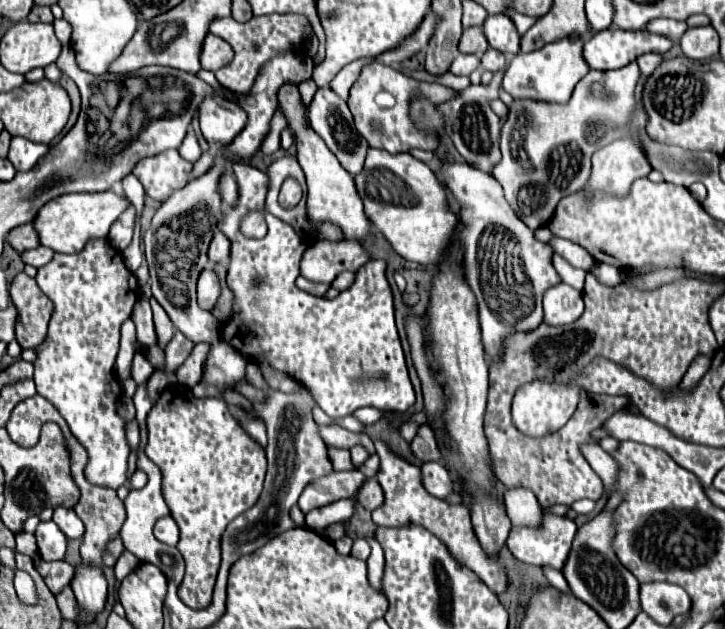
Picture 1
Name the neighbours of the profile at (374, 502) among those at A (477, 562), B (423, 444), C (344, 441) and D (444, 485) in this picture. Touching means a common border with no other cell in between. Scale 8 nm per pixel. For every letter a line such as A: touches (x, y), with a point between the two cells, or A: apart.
A: touches (382, 493)
B: apart
C: apart
D: apart

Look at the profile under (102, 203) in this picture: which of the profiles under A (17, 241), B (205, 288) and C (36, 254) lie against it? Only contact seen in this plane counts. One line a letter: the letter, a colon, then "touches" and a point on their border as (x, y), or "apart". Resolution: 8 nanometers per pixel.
A: touches (36, 231)
B: apart
C: touches (47, 246)

